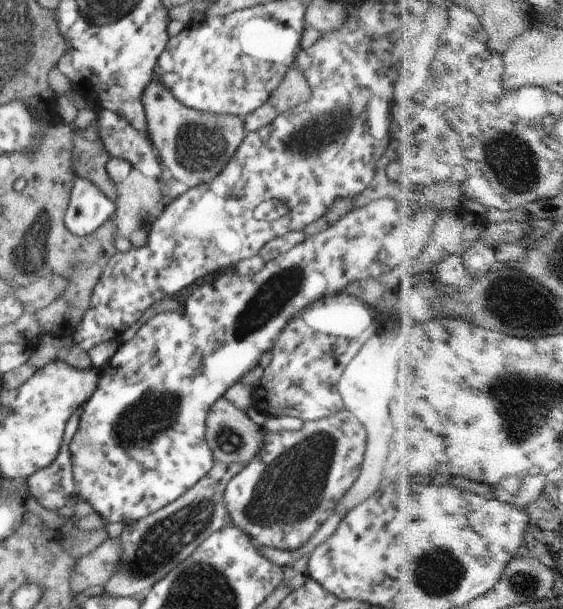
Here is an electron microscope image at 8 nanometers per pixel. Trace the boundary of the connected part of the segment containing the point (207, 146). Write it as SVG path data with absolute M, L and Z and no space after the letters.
M155 73L143 90L142 104L146 113L147 135L158 151L162 167L188 188L211 182L217 177L247 134L244 120L240 117L194 110L183 105Z

